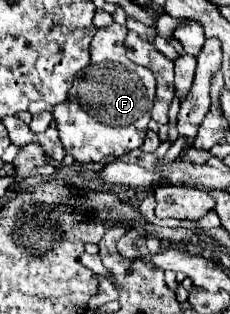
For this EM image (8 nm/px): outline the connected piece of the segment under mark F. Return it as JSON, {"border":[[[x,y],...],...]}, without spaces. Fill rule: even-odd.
{"border":[[[118,24],[94,34],[90,64],[74,78],[68,100],[54,108],[62,146],[78,164],[120,158],[144,144],[156,82],[148,68],[134,66],[126,58],[126,34],[126,28]],[[96,48],[100,50],[96,52]]]}

